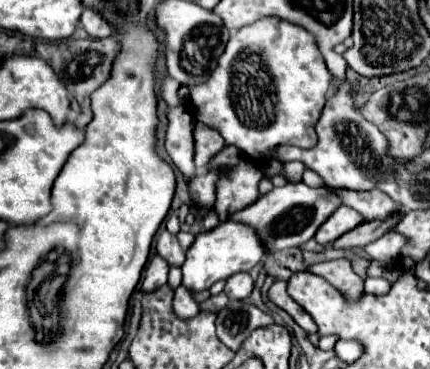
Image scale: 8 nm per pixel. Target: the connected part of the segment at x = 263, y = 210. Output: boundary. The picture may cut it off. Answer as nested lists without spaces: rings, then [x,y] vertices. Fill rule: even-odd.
[[[289,183],[283,187],[271,189],[267,195],[259,197],[253,205],[243,209],[241,213],[233,213],[231,221],[255,225],[255,231],[261,235],[261,241],[269,251],[279,251],[285,247],[299,247],[313,239],[319,225],[327,221],[327,217],[341,207],[341,199],[329,191],[327,187],[307,187],[305,183]]]

